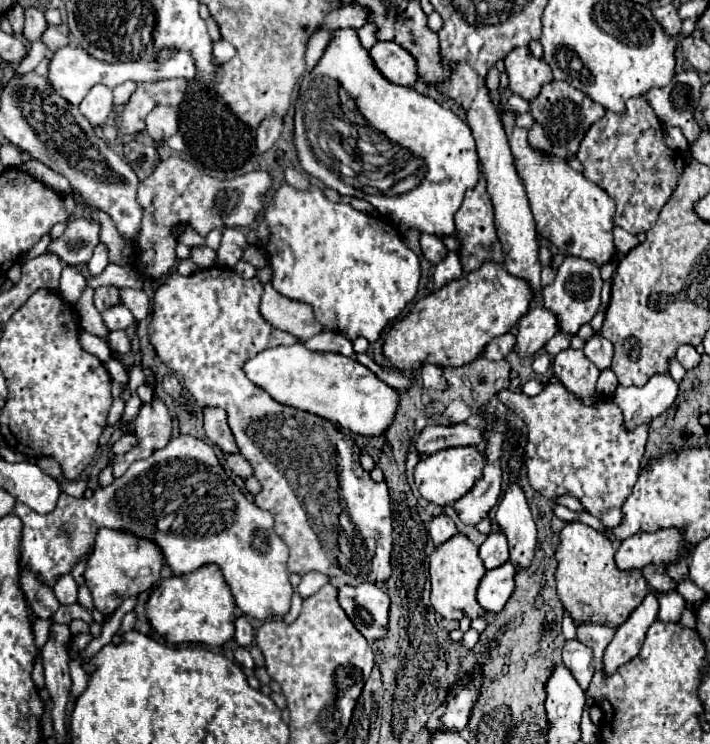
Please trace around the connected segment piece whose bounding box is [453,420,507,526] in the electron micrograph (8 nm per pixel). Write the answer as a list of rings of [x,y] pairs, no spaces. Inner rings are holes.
[[[495,420],[493,432],[489,434],[487,464],[483,468],[483,476],[471,492],[467,492],[463,498],[459,498],[453,504],[453,508],[457,510],[457,516],[463,524],[475,526],[497,504],[497,498],[501,494],[501,456],[503,456],[505,440],[507,440],[505,422]]]

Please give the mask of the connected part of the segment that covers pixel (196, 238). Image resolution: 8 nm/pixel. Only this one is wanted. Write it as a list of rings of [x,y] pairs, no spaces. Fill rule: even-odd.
[[[179,226],[177,240],[183,242],[185,246],[203,246],[205,244],[205,238],[201,234],[197,234],[191,226]]]

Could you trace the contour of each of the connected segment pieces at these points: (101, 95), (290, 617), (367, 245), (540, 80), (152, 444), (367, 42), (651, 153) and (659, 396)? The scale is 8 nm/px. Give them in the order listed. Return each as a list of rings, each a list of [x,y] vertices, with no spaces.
[[[97,84],[83,98],[83,102],[79,104],[79,110],[93,126],[105,126],[109,122],[111,112],[113,112],[113,94],[111,94],[111,90],[107,86]]]
[[[295,592],[293,594],[293,602],[291,602],[291,610],[289,610],[289,614],[283,616],[283,620],[285,622],[293,622],[299,616],[299,612],[301,612],[301,604],[303,604],[303,598],[299,596],[299,592]]]
[[[283,184],[275,192],[265,218],[259,224],[257,238],[269,252],[269,264],[273,268],[271,282],[275,290],[291,300],[311,304],[315,318],[325,326],[325,330],[341,332],[349,340],[363,336],[369,342],[375,342],[385,326],[391,324],[407,302],[415,298],[421,278],[419,258],[405,246],[397,228],[379,216],[369,216],[349,204],[327,200],[317,186],[311,186],[307,192],[299,192],[293,186]]]
[[[515,48],[509,52],[505,66],[511,92],[525,100],[533,100],[541,92],[541,86],[553,80],[549,64],[545,64],[541,58],[535,58],[529,48]]]
[[[155,396],[151,404],[143,404],[135,422],[135,436],[139,438],[139,444],[123,456],[109,456],[109,462],[113,464],[113,476],[123,476],[135,460],[147,458],[153,450],[163,448],[171,438],[169,434],[171,414],[167,412],[167,406]]]
[[[365,24],[365,26],[361,26],[359,28],[359,40],[361,40],[361,44],[369,50],[373,44],[377,44],[377,28],[373,28],[373,24]]]
[[[631,98],[627,102],[627,112],[625,114],[615,114],[607,112],[601,120],[597,120],[589,132],[585,134],[577,160],[583,164],[583,176],[591,182],[595,182],[599,188],[603,188],[617,204],[615,212],[615,224],[625,228],[631,234],[641,234],[647,232],[659,216],[659,210],[667,204],[669,196],[673,194],[673,188],[677,186],[677,180],[683,172],[685,160],[681,158],[679,152],[671,150],[663,142],[663,126],[657,120],[657,114],[649,104],[645,104],[645,98]]]
[[[657,374],[645,386],[617,386],[609,398],[621,408],[625,428],[637,428],[663,414],[677,392],[679,386],[669,374]]]

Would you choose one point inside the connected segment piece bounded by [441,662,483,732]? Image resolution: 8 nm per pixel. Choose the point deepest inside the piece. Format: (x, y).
(461, 697)

